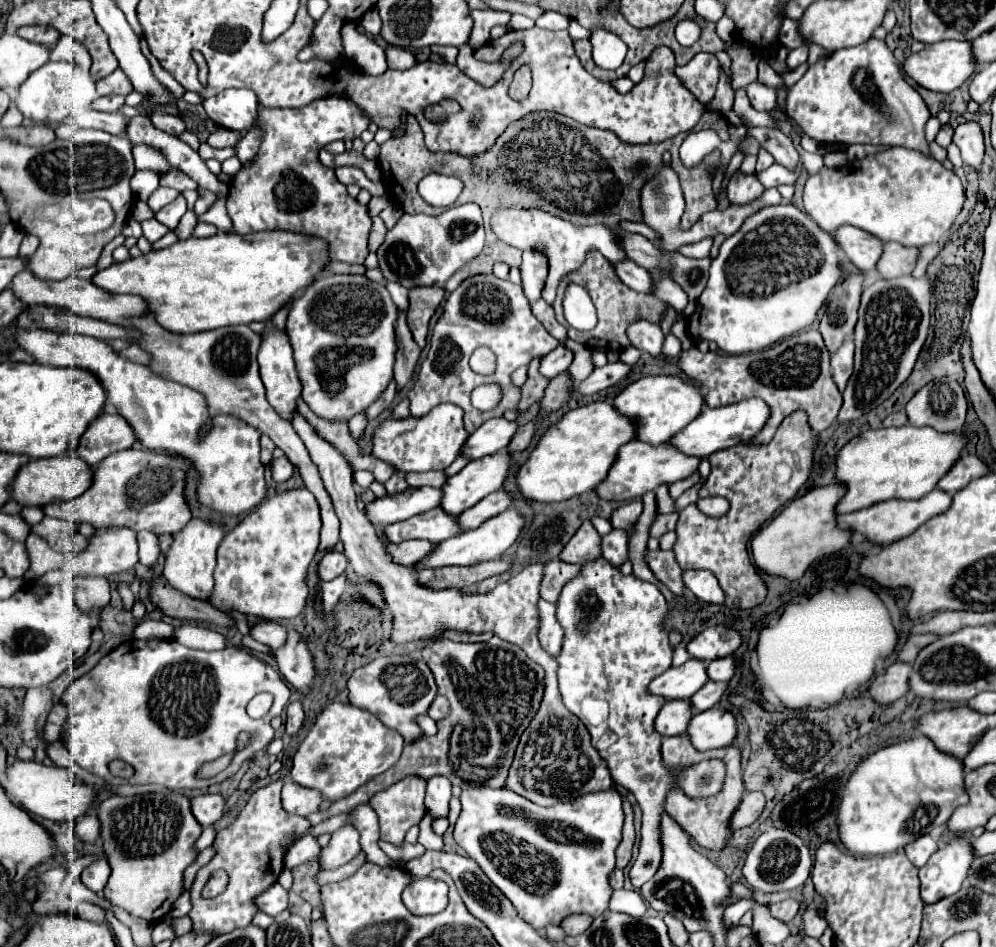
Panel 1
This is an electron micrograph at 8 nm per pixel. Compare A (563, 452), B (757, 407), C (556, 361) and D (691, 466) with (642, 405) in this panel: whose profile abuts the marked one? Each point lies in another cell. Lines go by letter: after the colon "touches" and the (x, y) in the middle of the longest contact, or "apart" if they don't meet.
A: touches (627, 415)
B: touches (687, 424)
C: apart
D: touches (651, 443)

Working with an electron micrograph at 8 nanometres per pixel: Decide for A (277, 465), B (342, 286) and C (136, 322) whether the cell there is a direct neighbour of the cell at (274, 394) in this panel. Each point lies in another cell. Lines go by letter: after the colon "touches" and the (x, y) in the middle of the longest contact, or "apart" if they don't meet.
A: apart
B: touches (294, 363)
C: touches (264, 385)

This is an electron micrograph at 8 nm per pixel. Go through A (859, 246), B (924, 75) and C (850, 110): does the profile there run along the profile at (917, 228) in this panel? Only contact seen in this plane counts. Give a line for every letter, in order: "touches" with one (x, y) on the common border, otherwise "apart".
A: touches (861, 229)
B: apart
C: touches (911, 149)

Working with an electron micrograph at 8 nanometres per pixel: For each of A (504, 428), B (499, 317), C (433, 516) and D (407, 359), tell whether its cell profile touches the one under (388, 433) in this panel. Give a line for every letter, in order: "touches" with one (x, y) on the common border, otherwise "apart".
A: touches (465, 442)
B: touches (443, 404)
C: apart
D: apart

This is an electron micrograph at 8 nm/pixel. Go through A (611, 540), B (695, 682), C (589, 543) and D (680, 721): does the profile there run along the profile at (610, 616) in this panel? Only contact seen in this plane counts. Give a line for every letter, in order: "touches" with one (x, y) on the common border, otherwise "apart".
A: touches (608, 562)
B: touches (651, 682)
C: touches (592, 561)
D: touches (655, 720)

